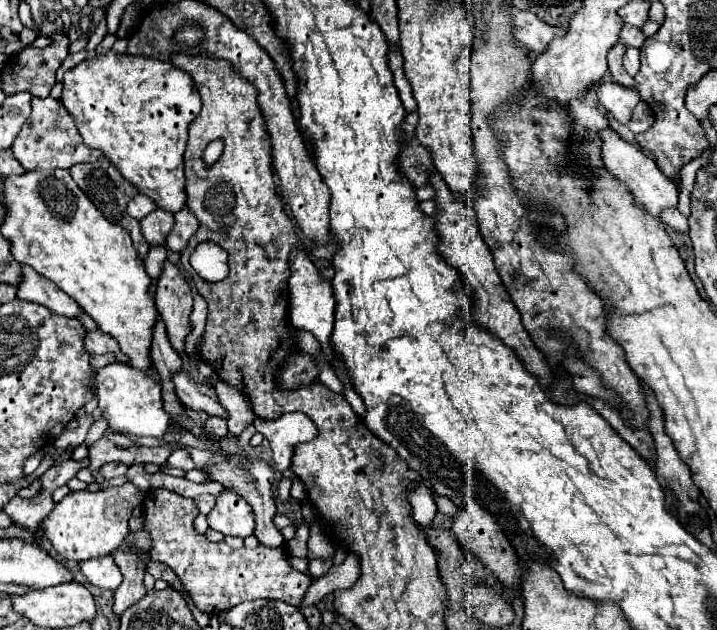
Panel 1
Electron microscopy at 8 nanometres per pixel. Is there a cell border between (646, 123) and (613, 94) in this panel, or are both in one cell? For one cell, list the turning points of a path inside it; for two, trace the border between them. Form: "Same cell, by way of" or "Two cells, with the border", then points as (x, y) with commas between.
Two cells, with the border (627, 125), (628, 122), (630, 122), (630, 119), (632, 118), (634, 108), (641, 100)

